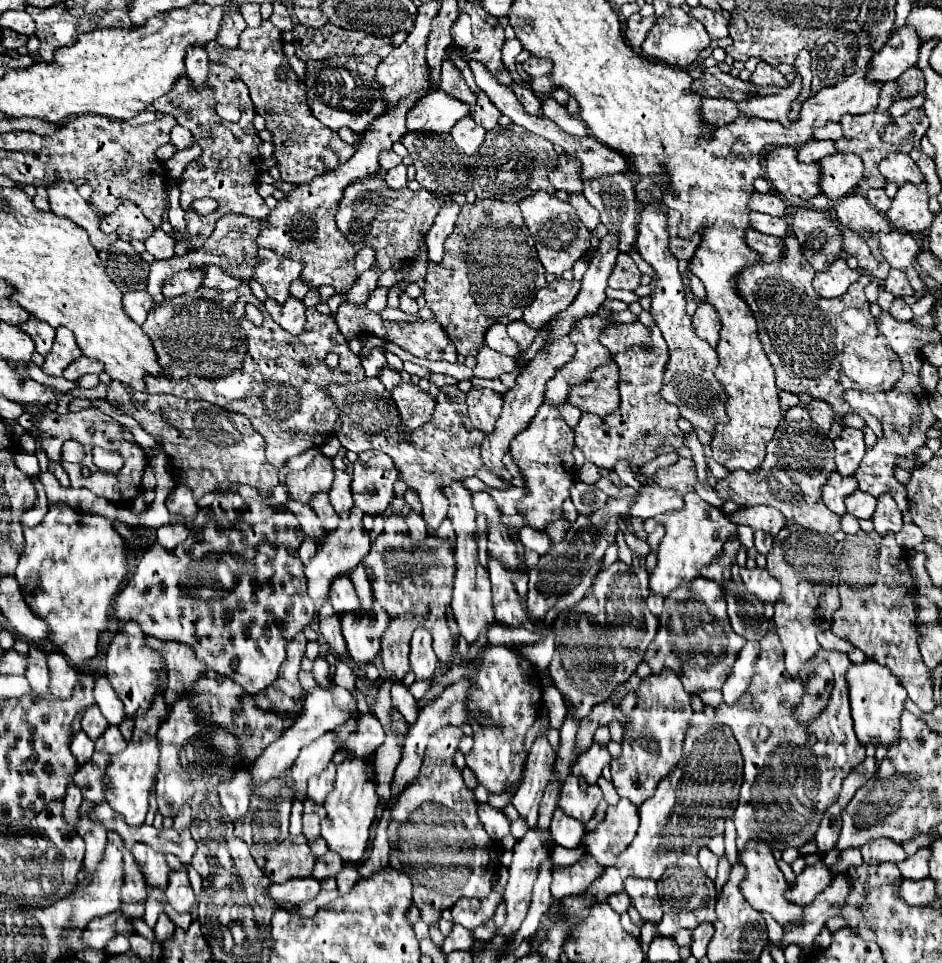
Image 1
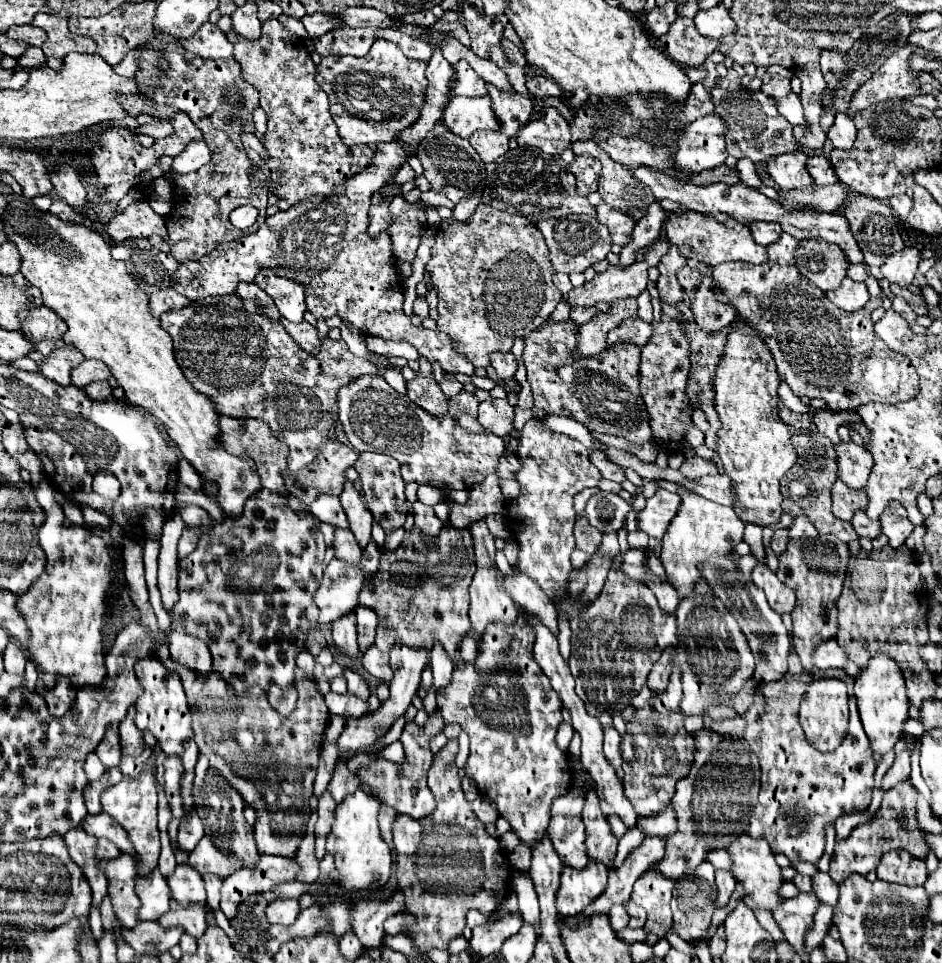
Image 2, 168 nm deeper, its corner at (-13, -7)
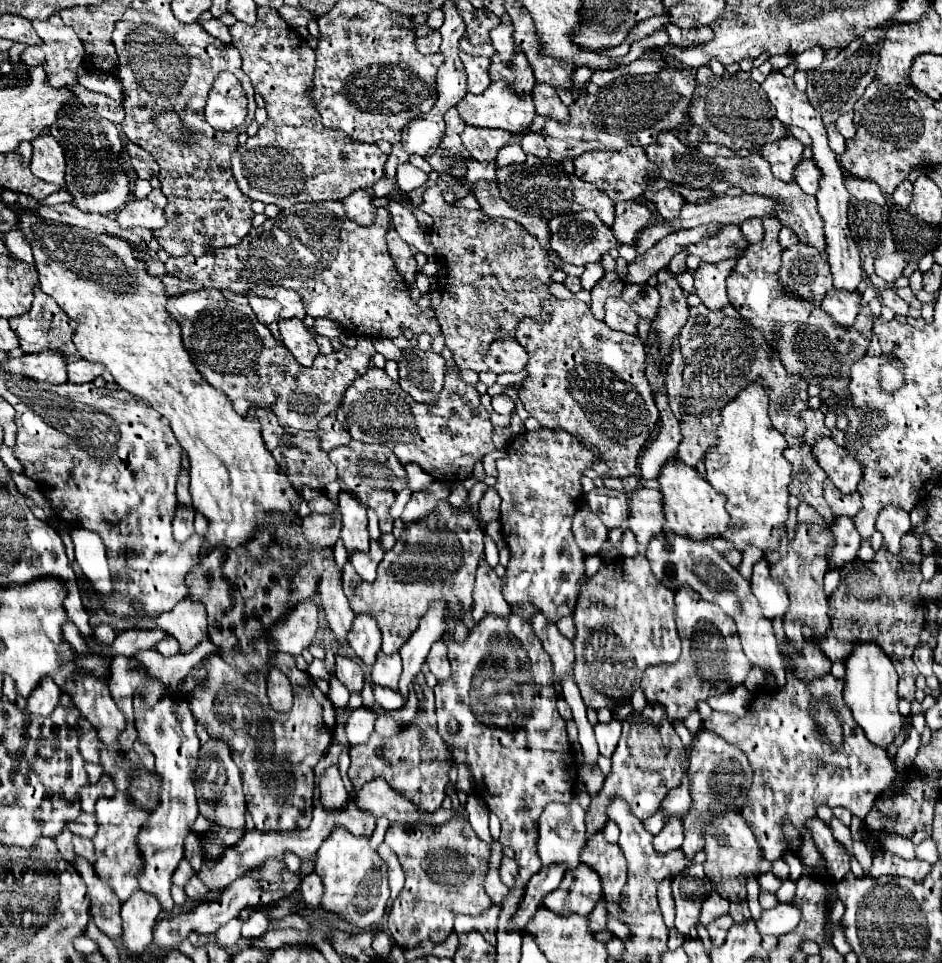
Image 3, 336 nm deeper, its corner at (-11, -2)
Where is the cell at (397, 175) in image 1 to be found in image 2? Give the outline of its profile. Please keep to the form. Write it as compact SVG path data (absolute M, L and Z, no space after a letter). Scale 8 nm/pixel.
M397 192L391 202L393 224L389 226L389 236L393 240L393 254L399 260L413 260L421 234L427 228L425 212L417 204L409 204L403 192Z

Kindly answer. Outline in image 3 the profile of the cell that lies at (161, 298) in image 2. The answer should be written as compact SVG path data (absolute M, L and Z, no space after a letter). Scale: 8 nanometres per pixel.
M163 275L161 277L161 281L163 281L163 285L165 285L165 289L167 289L167 295L169 297L175 297L175 295L183 295L183 293L187 293L187 291L193 291L195 289L195 285L193 283L185 283L185 281L181 281L181 279L177 279L175 275Z

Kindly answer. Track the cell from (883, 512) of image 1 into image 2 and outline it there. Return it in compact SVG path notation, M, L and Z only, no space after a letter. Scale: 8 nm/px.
M889 502L885 512L881 514L883 534L889 538L891 548L899 548L905 544L907 536L913 532L913 524L907 516L907 510L899 502Z

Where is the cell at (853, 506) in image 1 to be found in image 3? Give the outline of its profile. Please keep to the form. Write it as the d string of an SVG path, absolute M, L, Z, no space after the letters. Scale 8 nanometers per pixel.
M835 517L835 523L829 527L835 539L835 545L827 553L829 569L841 569L857 557L861 537L849 517Z

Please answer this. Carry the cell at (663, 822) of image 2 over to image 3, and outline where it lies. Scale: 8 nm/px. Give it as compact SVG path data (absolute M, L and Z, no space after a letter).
M685 771L683 783L677 789L669 791L667 797L663 799L663 809L667 809L669 815L673 817L679 813L685 815L689 811L689 807L691 807L691 793L689 793L689 779L687 779L687 771Z

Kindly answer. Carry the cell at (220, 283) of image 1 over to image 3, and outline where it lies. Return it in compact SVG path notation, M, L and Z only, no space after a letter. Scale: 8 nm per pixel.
M247 293L247 299L249 299L249 305L251 309L255 311L255 315L259 317L259 323L263 323L265 327L271 329L271 333L281 341L281 335L279 335L279 329L277 329L277 323L279 323L279 303L275 303L275 299L265 299L265 297L257 297L257 295L251 295Z

